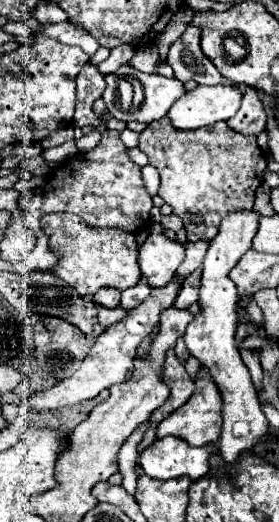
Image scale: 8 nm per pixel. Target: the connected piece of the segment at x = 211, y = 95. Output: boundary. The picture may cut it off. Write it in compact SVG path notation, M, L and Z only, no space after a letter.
M198 85L194 91L184 93L168 111L168 119L176 129L198 129L206 125L214 125L218 121L228 121L230 117L236 115L240 109L242 101L242 91L238 87L226 87L226 85L214 85L214 87L204 87Z

